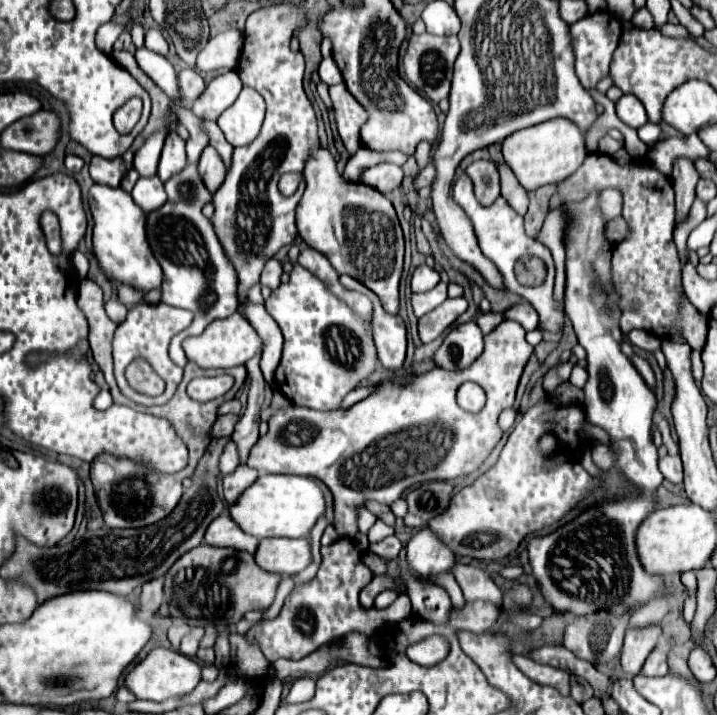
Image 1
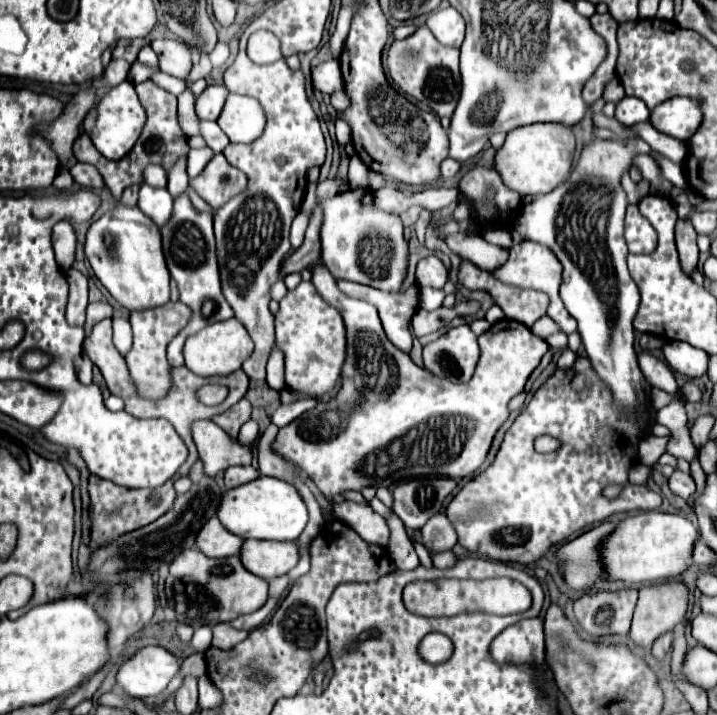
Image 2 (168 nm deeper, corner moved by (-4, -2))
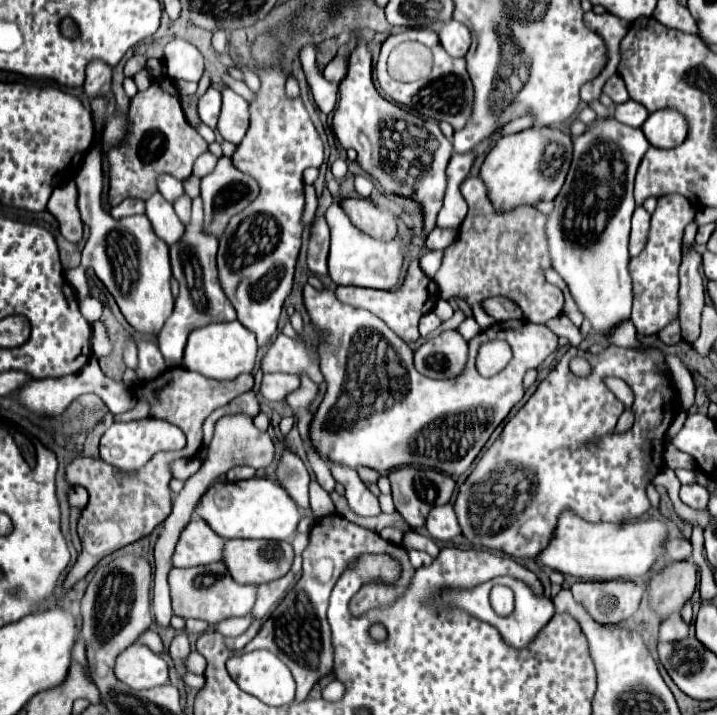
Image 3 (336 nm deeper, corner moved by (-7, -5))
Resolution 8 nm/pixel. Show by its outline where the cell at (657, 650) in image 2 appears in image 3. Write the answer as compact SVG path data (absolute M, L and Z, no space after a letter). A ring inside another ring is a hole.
M670 615L662 625L660 625L660 641L662 643L674 643L678 639L684 639L688 635L688 625L680 619L680 615Z

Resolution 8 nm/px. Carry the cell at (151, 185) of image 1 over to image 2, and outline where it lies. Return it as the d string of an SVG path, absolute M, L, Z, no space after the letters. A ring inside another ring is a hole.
M143 184L139 190L139 210L149 216L159 228L163 228L173 216L173 198L165 188Z

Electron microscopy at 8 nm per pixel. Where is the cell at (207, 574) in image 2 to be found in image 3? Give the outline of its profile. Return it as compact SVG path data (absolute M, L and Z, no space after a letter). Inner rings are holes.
M220 563L198 565L188 569L172 569L168 575L170 583L170 597L172 597L172 611L184 619L202 619L210 625L224 621L228 617L244 617L252 611L256 603L256 585L240 585L232 581L228 575L228 567Z

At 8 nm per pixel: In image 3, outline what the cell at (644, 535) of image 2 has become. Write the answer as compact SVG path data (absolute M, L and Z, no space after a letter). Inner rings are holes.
M566 511L558 521L556 535L552 537L544 553L538 557L538 561L554 571L584 581L614 581L614 579L634 581L638 577L644 577L652 569L658 555L662 555L666 539L668 527L660 519L632 521L626 525L588 523L578 515Z

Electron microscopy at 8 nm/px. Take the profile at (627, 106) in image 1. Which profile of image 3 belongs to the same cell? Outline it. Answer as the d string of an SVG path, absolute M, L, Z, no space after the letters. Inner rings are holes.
M626 101L626 103L616 105L614 119L624 125L630 125L630 127L642 127L642 123L648 119L648 111L644 105L640 105L636 101Z

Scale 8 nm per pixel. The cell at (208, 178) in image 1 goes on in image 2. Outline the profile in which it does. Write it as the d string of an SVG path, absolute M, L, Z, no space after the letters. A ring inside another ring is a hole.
M215 154L205 170L191 180L191 186L211 206L211 210L217 212L233 196L245 192L247 176L231 166L223 154Z

